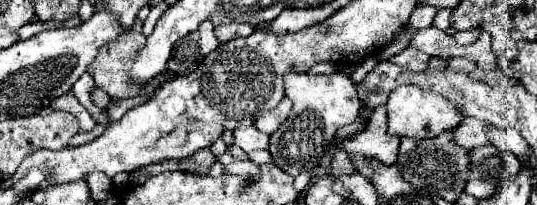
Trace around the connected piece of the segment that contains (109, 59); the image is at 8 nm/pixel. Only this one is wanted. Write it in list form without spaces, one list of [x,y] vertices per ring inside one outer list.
[[[140,27],[124,31],[116,41],[102,45],[90,63],[88,73],[94,77],[96,87],[104,89],[112,99],[134,97],[128,95],[128,91],[132,91],[132,87],[128,87],[128,63],[138,55],[140,47],[144,47],[144,39]]]

